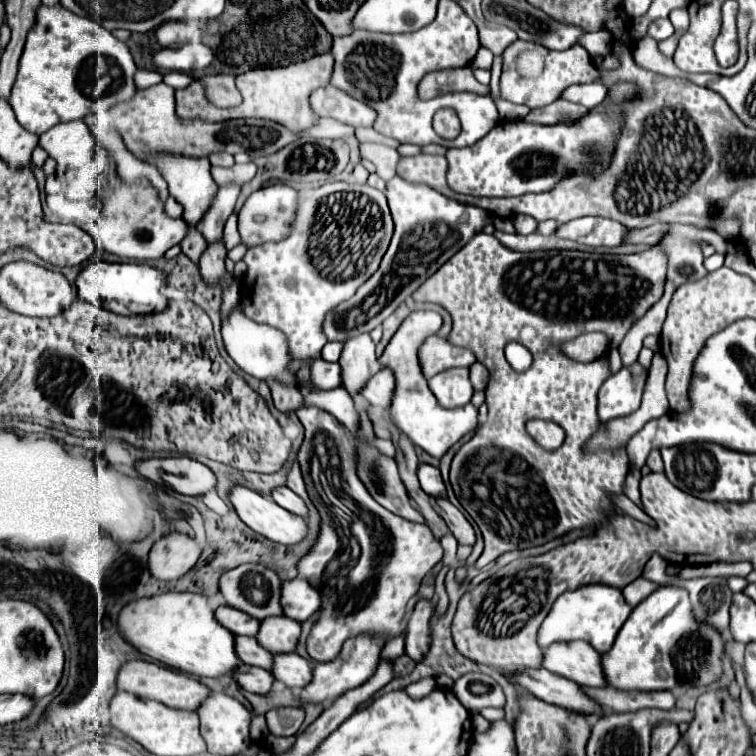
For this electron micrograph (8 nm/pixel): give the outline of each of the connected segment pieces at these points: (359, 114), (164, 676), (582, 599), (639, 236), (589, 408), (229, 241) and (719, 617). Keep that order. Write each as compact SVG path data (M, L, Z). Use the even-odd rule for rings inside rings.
M327 85L311 95L311 107L319 117L331 117L353 127L371 127L375 123L375 109L357 101L349 93Z
M129 661L127 665L123 665L117 677L117 687L121 691L131 691L139 697L161 701L173 709L191 709L191 711L197 711L203 705L203 701L211 695L211 689L201 681L197 681L195 677L189 677L187 673L167 669L149 661Z
M585 585L579 591L567 591L563 593L551 613L545 617L541 629L539 629L539 645L549 647L551 643L558 641L587 641L593 645L599 653L607 653L617 637L617 631L627 621L631 613L631 607L625 603L621 589L607 587L607 585Z
M655 223L651 227L645 229L631 229L631 237L627 239L627 243L645 243L645 245L657 245L663 235L667 233L669 225L667 223Z
M477 233L433 275L433 281L425 281L413 293L415 301L431 301L443 305L451 313L453 331L449 335L449 341L453 345L469 347L475 353L477 361L487 365L491 375L485 391L489 417L481 427L477 427L471 441L467 441L459 449L451 463L453 491L463 509L479 525L485 539L485 551L475 563L477 569L483 569L487 563L495 561L507 551L537 547L575 529L597 529L607 523L613 513L621 513L611 501L611 495L623 495L625 477L629 473L629 457L625 447L585 451L587 441L599 431L601 425L597 415L597 391L603 381L611 377L609 361L607 357L595 359L591 363L571 361L563 357L563 353L559 353L559 341L577 337L587 331L601 331L609 337L609 347L619 347L633 324L633 299L637 297L637 303L639 297L643 299L643 281L649 281L647 309L661 299L667 261L667 253L661 247L647 249L635 255L603 255L603 261L601 255L577 255L575 261L573 251L519 253L501 245L495 235ZM509 341L521 341L533 353L533 363L527 371L519 373L507 363L503 347ZM537 417L561 425L567 433L565 445L555 451L547 451L537 445L525 429L525 423ZM539 475L543 479L541 483L537 483Z
M232 213L225 223L223 229L223 241L227 252L241 243L241 237L237 229L237 214Z
M699 577L685 583L689 591L693 613L711 625L715 625L721 633L729 629L729 607L733 599L733 591L727 585L725 577Z

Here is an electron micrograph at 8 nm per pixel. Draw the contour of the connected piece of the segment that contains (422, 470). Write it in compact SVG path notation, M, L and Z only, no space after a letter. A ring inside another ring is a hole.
M419 465L419 483L421 489L431 497L445 497L445 483L441 479L441 473L433 465Z

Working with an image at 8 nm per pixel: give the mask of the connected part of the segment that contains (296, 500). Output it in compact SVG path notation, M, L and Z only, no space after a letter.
M279 487L279 489L275 489L275 491L273 491L273 501L275 501L277 505L281 505L283 509L299 515L299 517L307 517L307 515L309 515L309 509L307 509L305 501L303 501L297 493L293 493L289 487Z

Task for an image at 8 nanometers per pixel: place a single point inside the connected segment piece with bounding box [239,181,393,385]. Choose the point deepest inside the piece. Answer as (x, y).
(281, 288)

